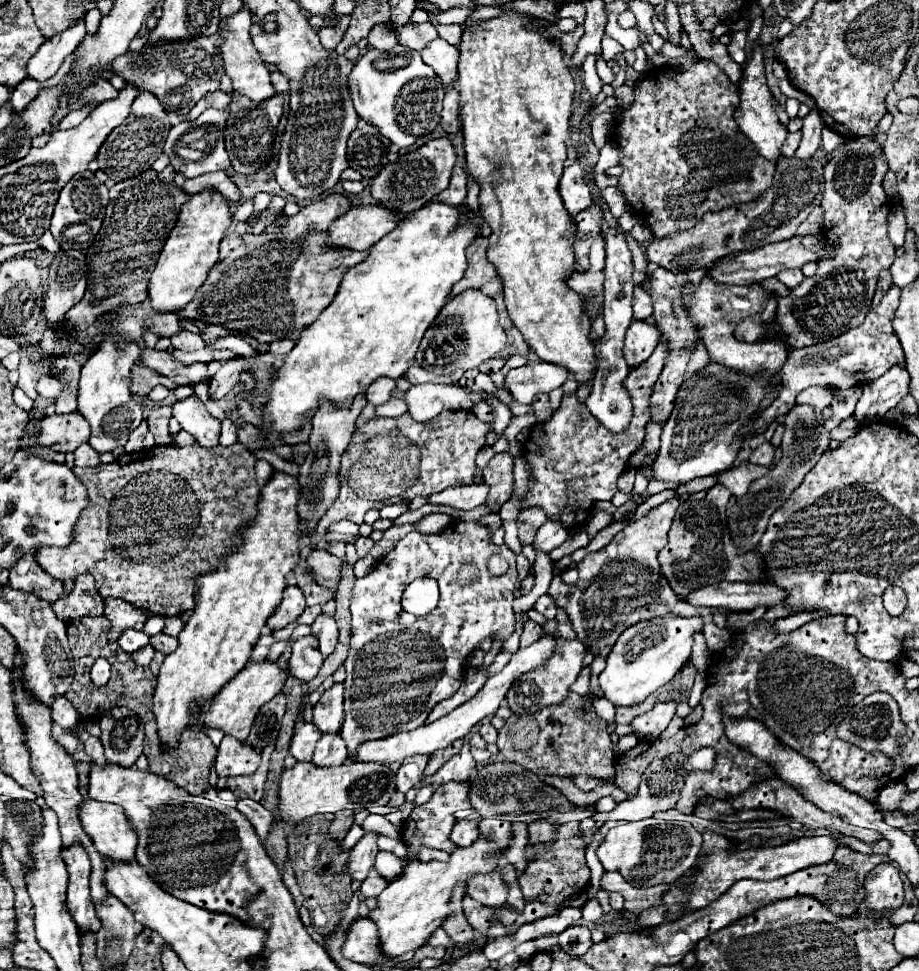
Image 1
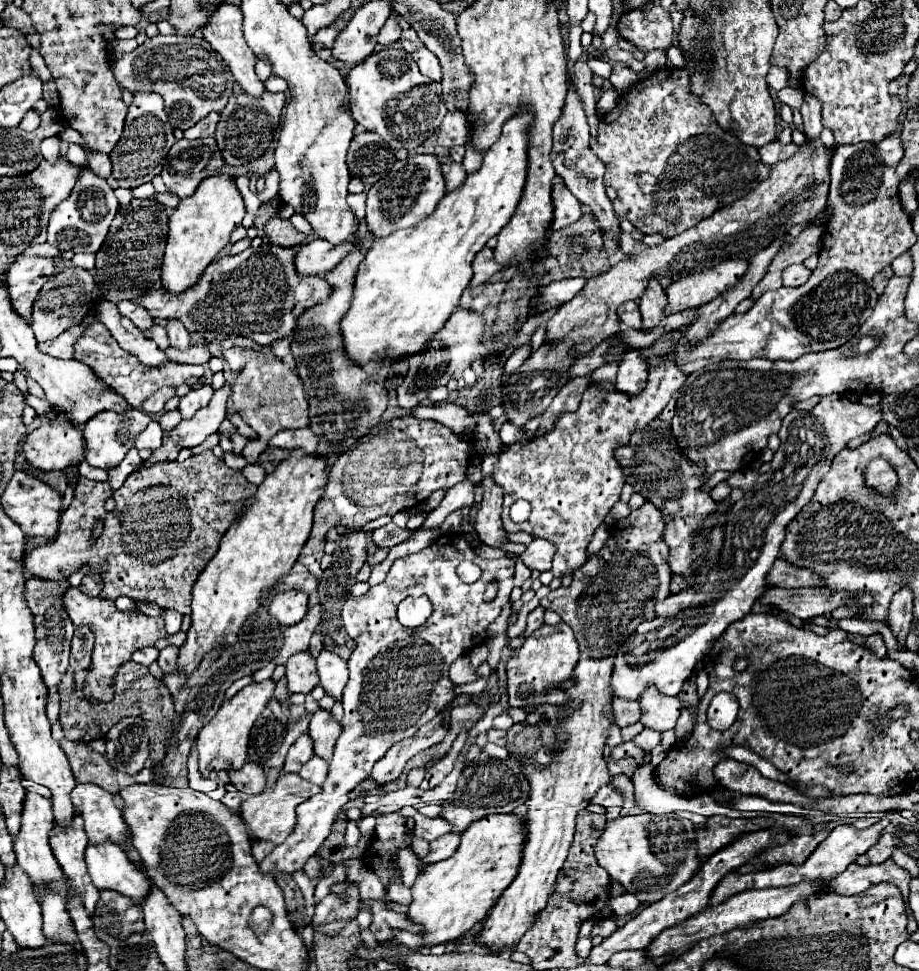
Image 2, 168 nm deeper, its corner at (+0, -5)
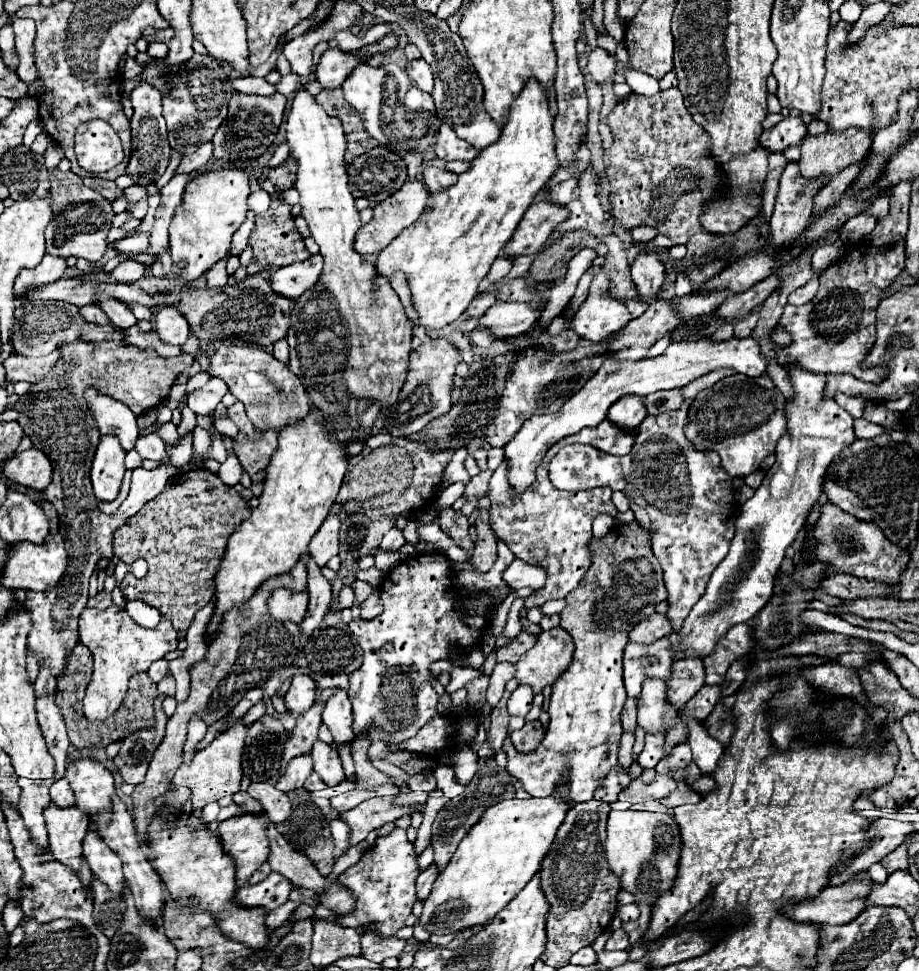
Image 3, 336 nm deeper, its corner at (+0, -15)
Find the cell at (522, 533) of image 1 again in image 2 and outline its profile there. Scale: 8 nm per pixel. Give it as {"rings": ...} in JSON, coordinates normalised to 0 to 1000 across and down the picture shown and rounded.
{"rings":[[[528,491],[523,495],[526,502],[526,516],[521,520],[517,532],[517,547],[521,555],[532,563],[543,564],[550,568],[568,571],[573,562],[567,559],[557,559],[552,555],[552,547],[547,545],[545,537],[545,520],[547,520],[547,502],[543,502],[536,491]]]}

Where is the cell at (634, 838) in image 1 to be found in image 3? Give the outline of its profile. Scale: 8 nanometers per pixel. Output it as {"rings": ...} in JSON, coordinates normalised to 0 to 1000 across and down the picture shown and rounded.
{"rings":[[[678,833],[678,835],[665,835],[663,846],[661,846],[661,868],[658,868],[658,881],[663,887],[665,897],[669,897],[676,903],[676,916],[682,916],[693,924],[693,930],[702,928],[706,932],[713,930],[713,926],[728,918],[734,903],[737,903],[737,887],[741,878],[741,862],[739,862],[739,852],[732,846],[728,837],[706,837],[706,835],[689,835],[689,833]]]}

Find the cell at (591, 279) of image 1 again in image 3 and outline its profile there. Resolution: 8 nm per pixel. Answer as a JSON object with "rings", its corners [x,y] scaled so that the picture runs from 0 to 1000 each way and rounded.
{"rings":[[[541,310],[521,329],[521,337],[532,339],[539,349],[543,349],[543,347],[563,347],[569,341],[573,341],[587,329],[587,324],[589,322],[578,318],[576,312]]]}

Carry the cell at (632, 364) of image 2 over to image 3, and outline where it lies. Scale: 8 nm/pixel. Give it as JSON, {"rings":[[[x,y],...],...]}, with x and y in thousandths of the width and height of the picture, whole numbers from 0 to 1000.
{"rings":[[[682,407],[682,411],[669,415],[669,419],[665,419],[661,427],[661,432],[678,444],[693,444],[702,429],[704,421],[700,417],[700,411],[691,411],[691,407]]]}

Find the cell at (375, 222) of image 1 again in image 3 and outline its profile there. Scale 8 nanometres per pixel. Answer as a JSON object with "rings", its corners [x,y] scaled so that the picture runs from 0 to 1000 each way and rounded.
{"rings":[[[338,263],[332,269],[323,269],[308,277],[299,277],[293,285],[295,298],[312,308],[323,308],[330,300],[341,296],[343,289],[347,289],[349,277],[351,277],[349,263]]]}

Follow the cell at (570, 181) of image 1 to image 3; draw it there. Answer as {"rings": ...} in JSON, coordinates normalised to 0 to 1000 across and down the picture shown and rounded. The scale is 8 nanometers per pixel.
{"rings":[[[597,207],[580,209],[569,221],[567,230],[563,232],[558,244],[550,252],[550,263],[567,265],[567,263],[584,261],[593,252],[600,238],[613,226],[617,226],[617,217],[613,217],[613,213]]]}

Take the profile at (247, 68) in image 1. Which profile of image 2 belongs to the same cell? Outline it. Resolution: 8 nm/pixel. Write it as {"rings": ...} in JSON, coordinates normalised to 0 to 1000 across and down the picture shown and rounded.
{"rings":[[[243,3],[238,5],[238,9],[234,11],[234,18],[230,18],[230,22],[225,24],[225,30],[221,30],[221,38],[227,42],[227,46],[243,59],[243,63],[249,67],[249,73],[254,75],[256,83],[262,88],[262,92],[267,96],[271,96],[273,100],[282,100],[288,90],[286,85],[282,83],[282,79],[277,77],[277,63],[280,59],[273,55],[273,50],[269,48],[267,40],[264,40],[264,32],[262,32],[262,26],[264,26],[264,15],[262,15],[262,9],[258,5],[249,5],[249,3]]]}

